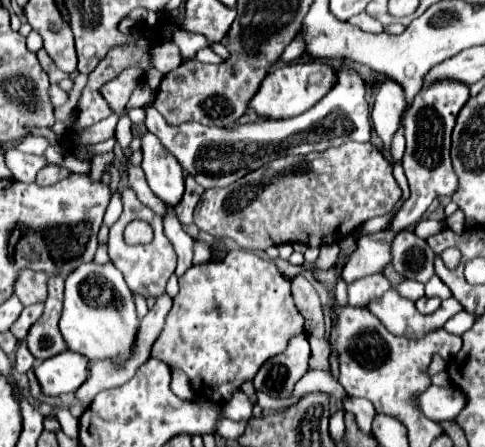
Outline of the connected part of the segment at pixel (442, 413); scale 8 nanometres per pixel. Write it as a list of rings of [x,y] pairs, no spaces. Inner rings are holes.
[[[428,386],[424,392],[414,394],[414,404],[426,418],[434,422],[444,422],[458,416],[462,406],[466,404],[466,396],[456,390],[456,386]]]

